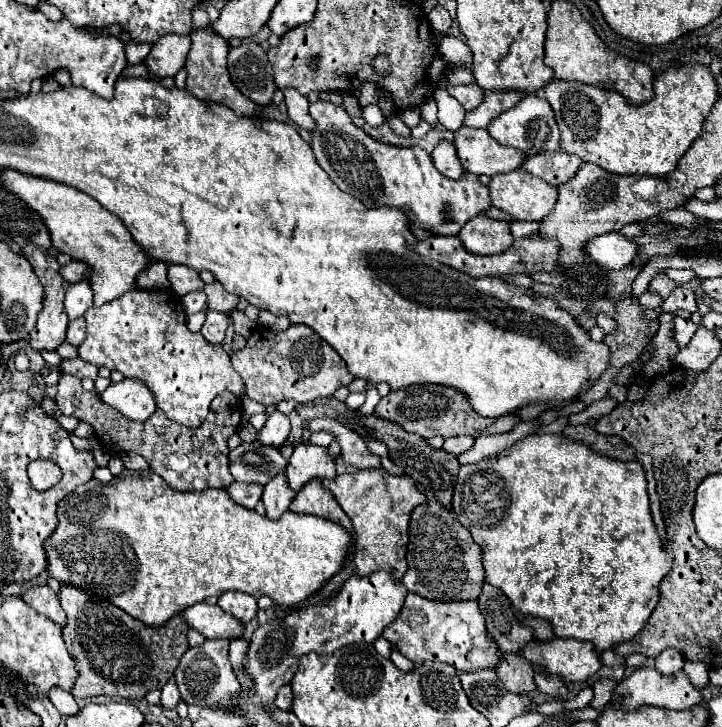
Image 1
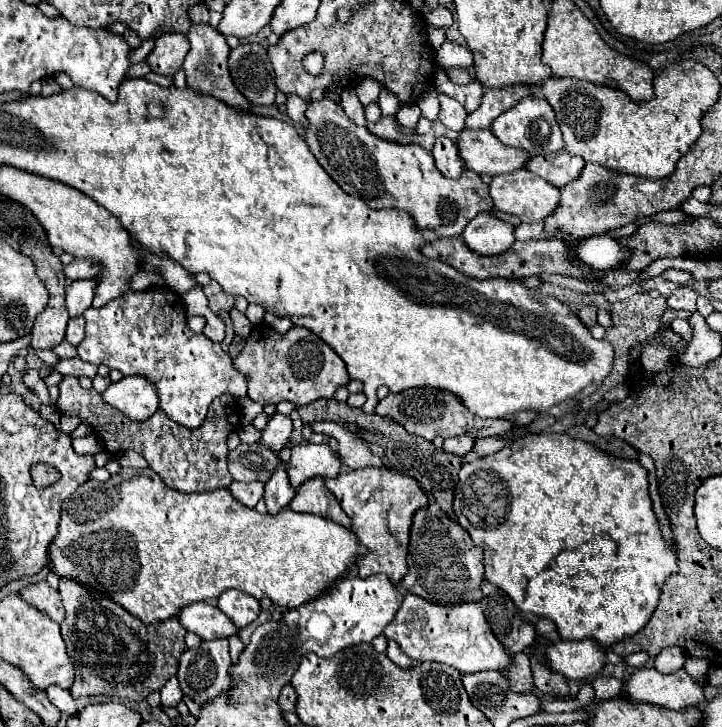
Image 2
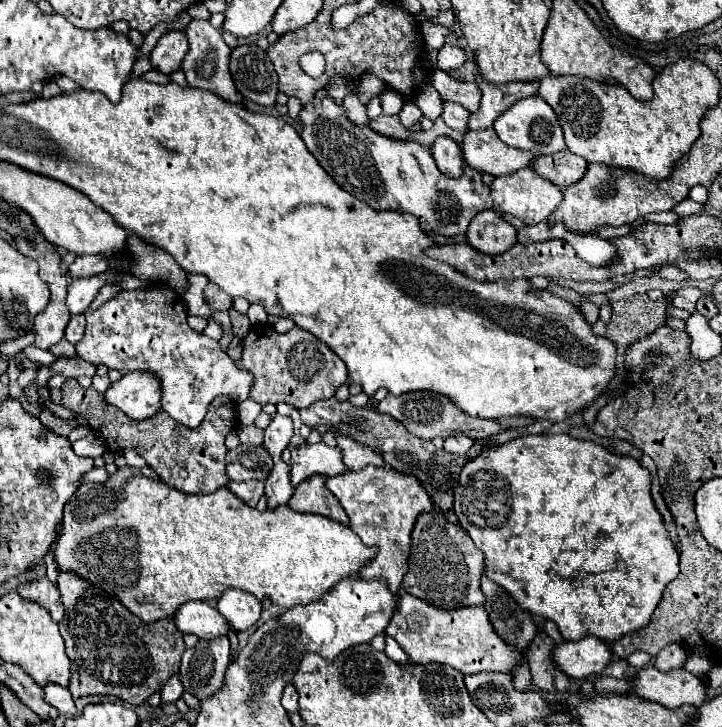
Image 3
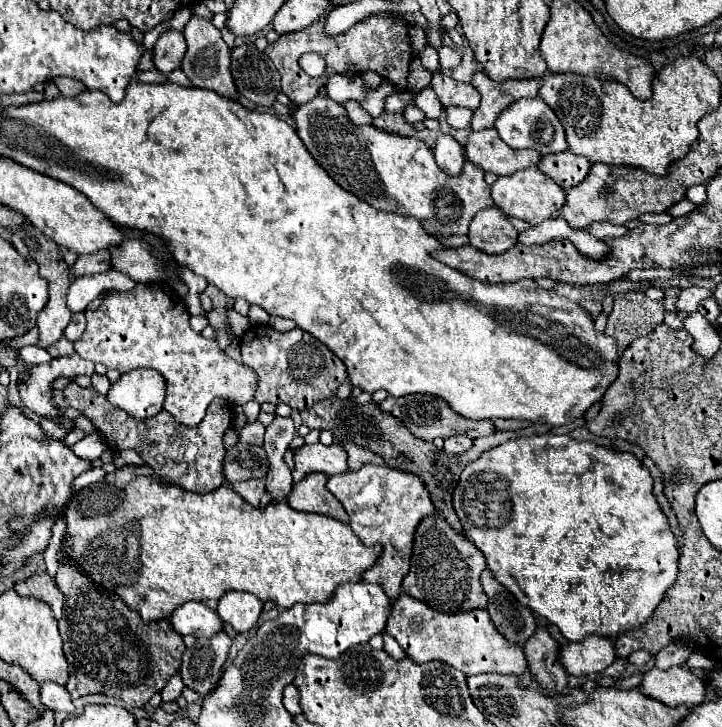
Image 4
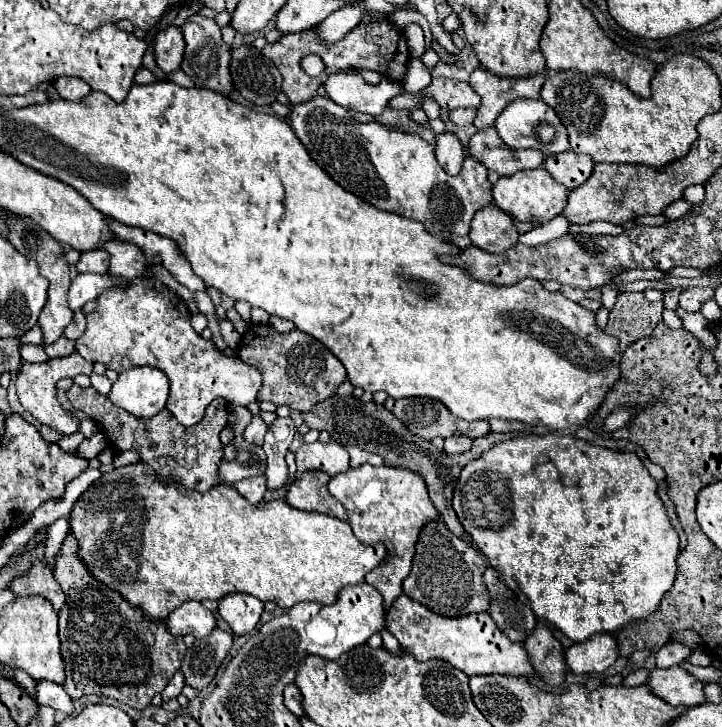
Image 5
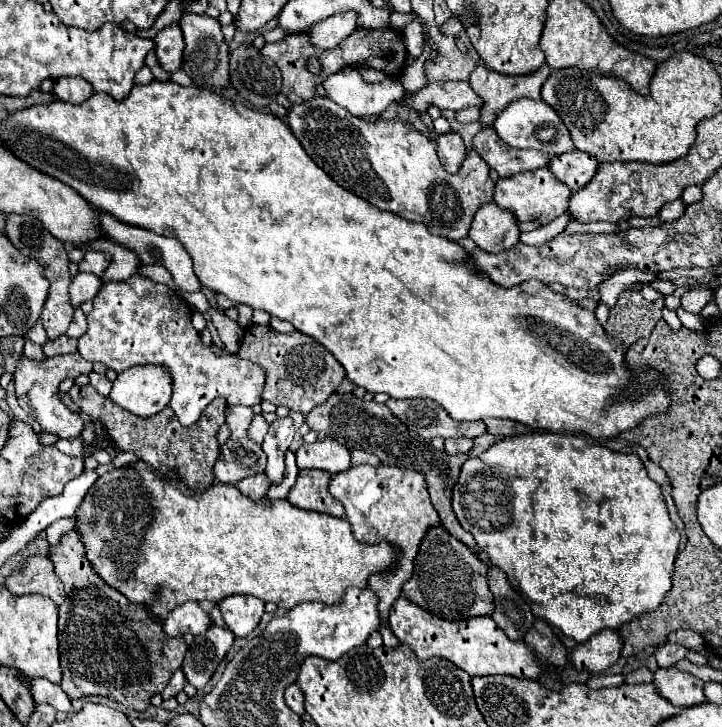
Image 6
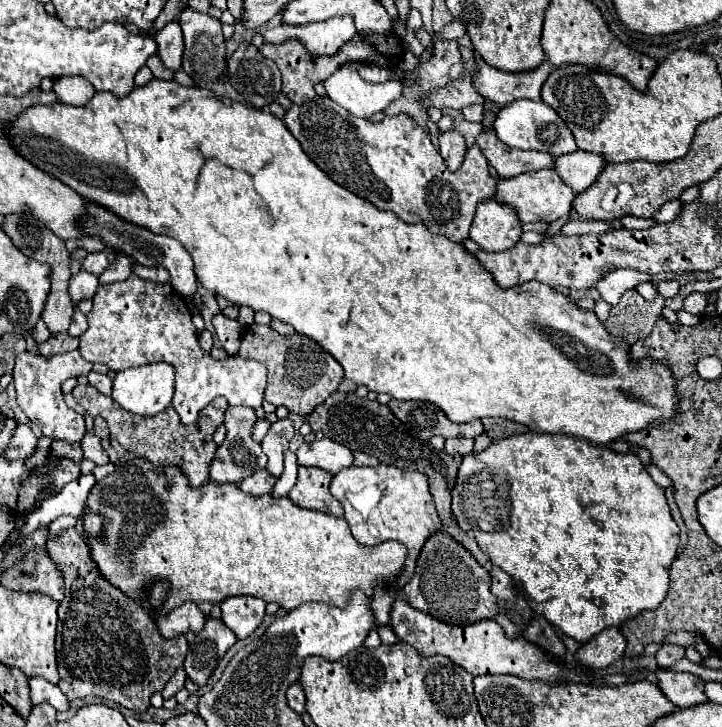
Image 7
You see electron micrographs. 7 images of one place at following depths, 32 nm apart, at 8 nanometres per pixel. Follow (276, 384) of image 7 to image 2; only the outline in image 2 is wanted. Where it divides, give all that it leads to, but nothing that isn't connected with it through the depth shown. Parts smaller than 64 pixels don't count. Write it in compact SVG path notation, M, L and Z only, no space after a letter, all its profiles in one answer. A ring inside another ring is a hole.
M266 324L254 326L246 338L244 350L234 358L234 366L250 378L248 396L260 404L280 404L286 400L296 406L306 406L318 398L332 398L334 392L350 380L342 358L302 326L294 326L286 334L278 334ZM316 348L320 350L318 358L314 356ZM316 360L320 360L320 364L316 364Z

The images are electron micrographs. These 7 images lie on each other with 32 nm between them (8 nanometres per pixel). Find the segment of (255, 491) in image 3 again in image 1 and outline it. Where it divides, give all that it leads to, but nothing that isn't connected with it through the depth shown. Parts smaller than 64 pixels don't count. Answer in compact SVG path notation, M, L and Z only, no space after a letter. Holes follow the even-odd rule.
M232 482L230 486L228 486L228 494L230 494L230 498L236 502L236 504L240 504L240 506L244 506L244 508L254 508L256 504L258 504L258 500L262 498L262 484L258 486L258 484L244 484L244 482Z

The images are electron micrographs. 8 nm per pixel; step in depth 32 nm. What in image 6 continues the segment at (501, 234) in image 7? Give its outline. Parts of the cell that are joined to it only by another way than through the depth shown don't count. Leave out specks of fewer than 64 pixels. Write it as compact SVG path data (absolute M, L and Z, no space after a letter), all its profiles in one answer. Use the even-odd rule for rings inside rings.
M496 202L482 204L472 220L470 238L486 252L504 252L520 238L518 220L512 212L504 212Z

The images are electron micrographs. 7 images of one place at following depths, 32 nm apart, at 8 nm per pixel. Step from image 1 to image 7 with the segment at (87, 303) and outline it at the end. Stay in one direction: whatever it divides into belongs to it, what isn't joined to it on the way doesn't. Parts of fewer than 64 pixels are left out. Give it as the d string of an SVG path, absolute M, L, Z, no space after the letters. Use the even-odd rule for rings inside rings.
M84 270L74 274L68 282L68 292L74 302L84 300L84 298L92 298L96 288L98 288L98 276L94 276L92 272L84 272Z

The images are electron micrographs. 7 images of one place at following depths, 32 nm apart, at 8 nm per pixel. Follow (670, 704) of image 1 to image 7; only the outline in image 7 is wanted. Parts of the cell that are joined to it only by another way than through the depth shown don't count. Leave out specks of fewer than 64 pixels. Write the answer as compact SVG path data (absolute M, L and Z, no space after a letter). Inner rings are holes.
M658 670L656 672L658 680L660 680L660 690L664 692L664 696L680 706L680 708L688 708L688 706L696 706L700 702L706 702L706 692L704 686L706 682L690 672L670 672L670 670Z

